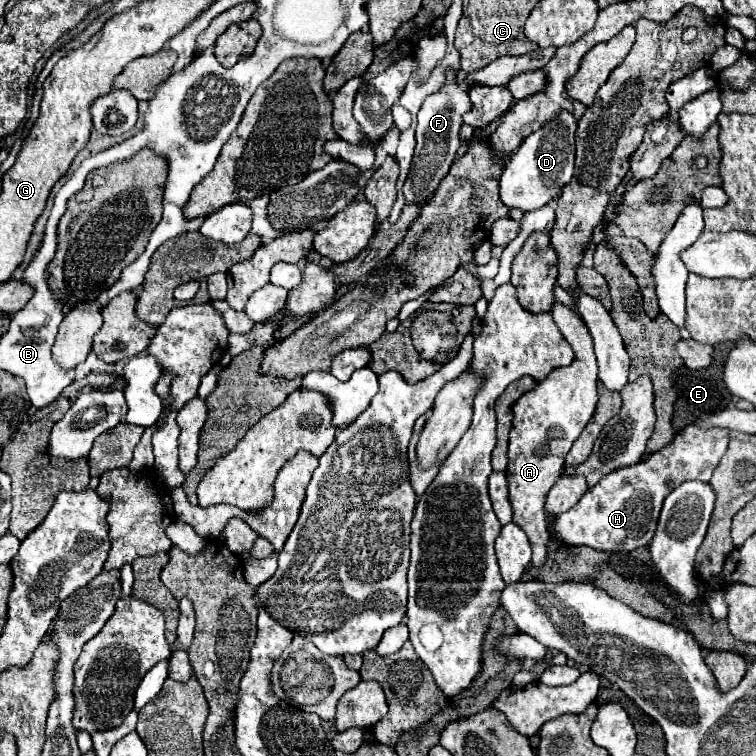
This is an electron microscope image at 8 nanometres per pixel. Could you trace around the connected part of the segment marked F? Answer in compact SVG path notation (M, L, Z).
M446 71L444 75L448 75L448 83L444 83L438 93L428 95L428 99L418 111L416 151L410 175L402 187L406 203L424 203L434 195L442 177L446 177L446 173L450 171L454 155L460 147L460 127L464 123L462 117L472 109L472 101L468 99L468 87L462 87L466 81L462 81L458 75L452 75L452 71Z

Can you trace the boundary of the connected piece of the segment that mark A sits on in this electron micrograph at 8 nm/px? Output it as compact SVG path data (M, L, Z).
M556 303L552 309L552 319L556 321L560 333L574 349L574 361L568 367L554 369L536 389L524 393L512 407L514 421L510 431L510 445L508 445L508 469L506 479L510 487L510 503L514 509L514 523L528 535L534 555L532 565L542 567L544 559L548 557L548 543L550 535L546 529L546 511L544 511L544 497L548 495L550 487L562 475L564 457L568 455L574 439L582 433L586 423L592 419L596 409L596 381L598 381L598 367L592 347L592 337L582 323L582 319L566 305Z

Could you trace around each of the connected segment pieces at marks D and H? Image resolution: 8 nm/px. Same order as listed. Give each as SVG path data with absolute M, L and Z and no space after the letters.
M562 111L552 123L524 139L520 149L506 163L500 177L500 201L508 209L520 209L526 213L544 207L552 199L558 199L562 187L568 185L574 175L574 131L574 115L570 111Z
M684 427L666 447L644 457L636 465L622 467L602 477L566 513L558 515L554 529L568 545L586 545L598 551L634 551L652 541L662 503L670 491L690 479L710 481L712 471L726 453L730 431L722 427Z

